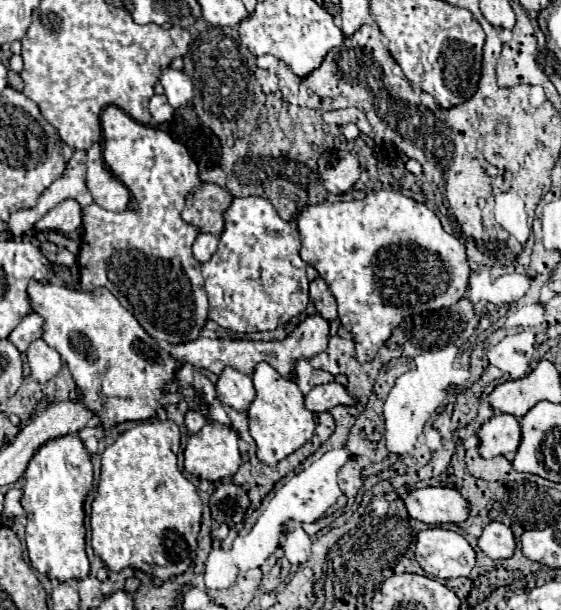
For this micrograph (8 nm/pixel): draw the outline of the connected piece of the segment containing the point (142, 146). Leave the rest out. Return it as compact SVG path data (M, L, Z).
M108 106L102 114L102 136L104 136L104 160L112 170L112 174L126 184L126 188L130 190L130 194L138 204L138 210L136 214L126 212L110 216L90 216L90 206L82 208L84 238L78 254L80 288L82 290L92 290L92 286L108 288L120 300L120 304L138 318L140 326L154 340L168 344L196 340L200 328L206 324L208 318L208 300L202 286L200 264L192 256L192 244L198 232L180 218L180 212L184 208L186 198L186 174L188 174L188 192L198 190L202 184L198 178L198 166L180 142L172 140L166 132L158 128L138 124L116 106Z

